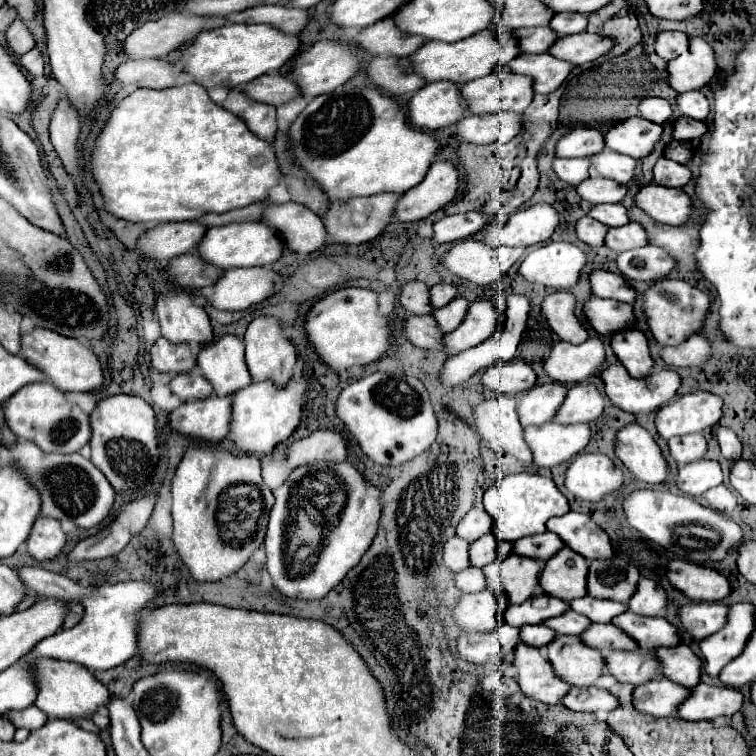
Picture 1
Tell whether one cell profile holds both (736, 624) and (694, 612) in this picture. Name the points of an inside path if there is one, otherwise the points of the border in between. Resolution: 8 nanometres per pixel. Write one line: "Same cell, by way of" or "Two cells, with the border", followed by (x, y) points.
Two cells, with the border (699, 642), (701, 642), (701, 639), (705, 639), (705, 637), (720, 631), (725, 626), (728, 619), (728, 604)

